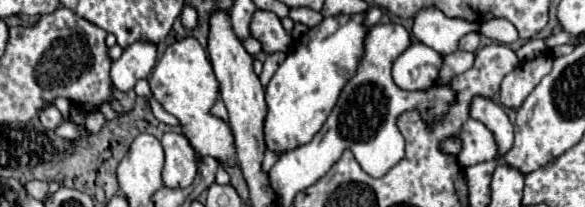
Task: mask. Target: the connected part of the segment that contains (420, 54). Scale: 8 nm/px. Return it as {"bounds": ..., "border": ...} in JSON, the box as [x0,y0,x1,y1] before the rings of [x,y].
{"bounds":[392,42,442,90],"border":[[[414,42],[396,58],[392,78],[402,90],[428,90],[436,82],[440,64],[442,56],[438,52],[420,42]]]}

